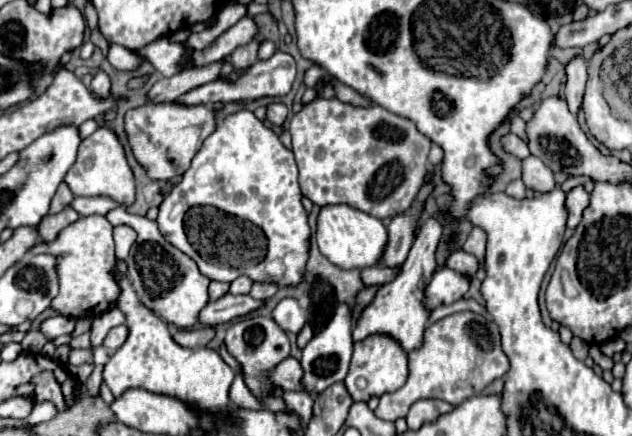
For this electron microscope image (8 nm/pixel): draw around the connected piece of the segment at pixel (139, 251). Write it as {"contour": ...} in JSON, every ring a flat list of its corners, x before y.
{"contour":[[124,208,110,210,106,218,112,226,130,226,138,232,138,240,132,246,126,264,128,264,128,278,140,302,152,312,156,312,168,324,174,324,182,330,192,328,198,322,200,310,210,302,208,296,210,278,198,270,196,262,190,256,186,256,176,246,164,240,154,220,148,220,146,216,132,216,124,212]]}

